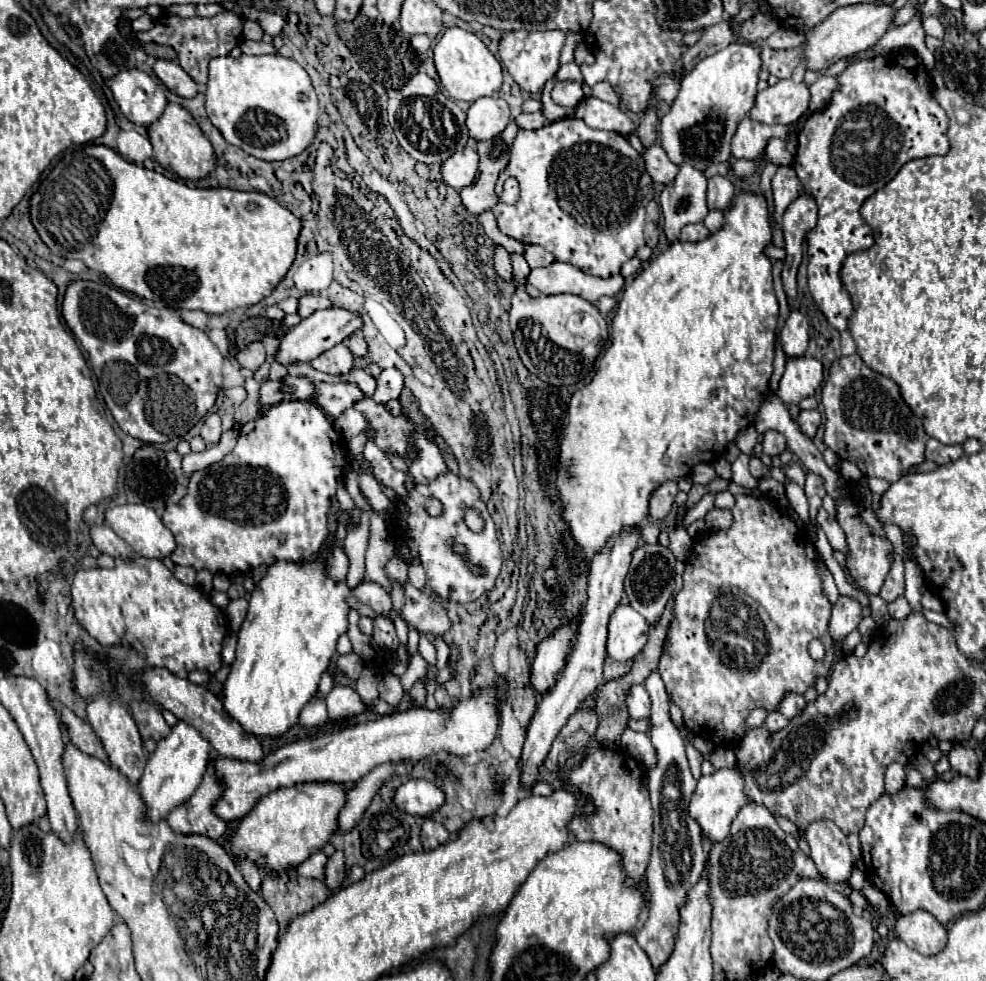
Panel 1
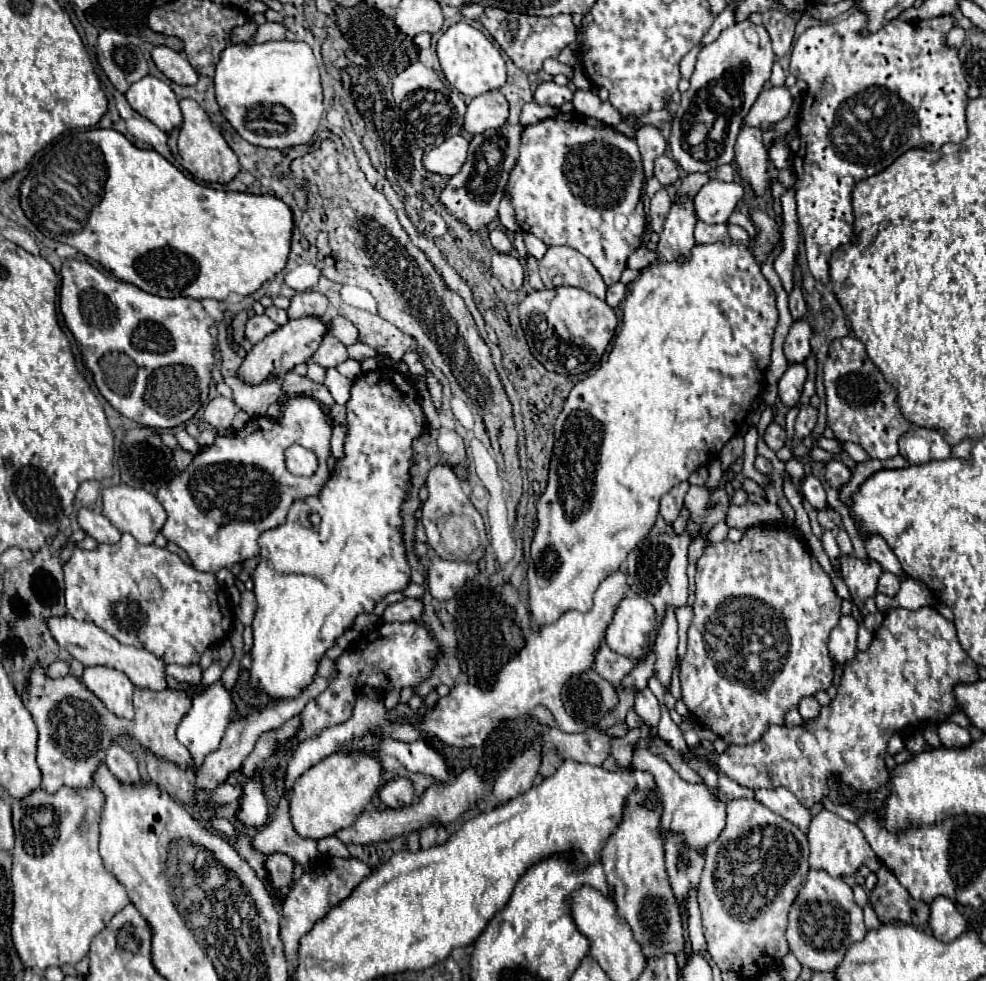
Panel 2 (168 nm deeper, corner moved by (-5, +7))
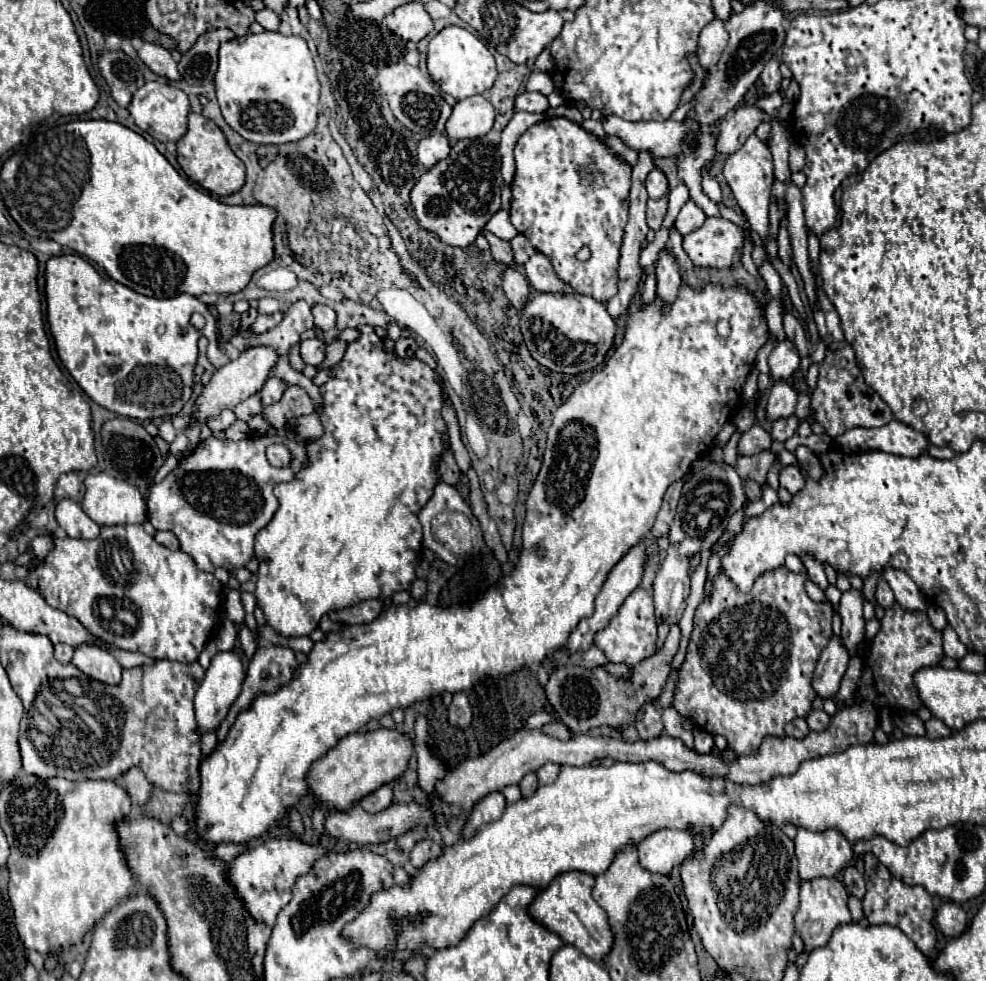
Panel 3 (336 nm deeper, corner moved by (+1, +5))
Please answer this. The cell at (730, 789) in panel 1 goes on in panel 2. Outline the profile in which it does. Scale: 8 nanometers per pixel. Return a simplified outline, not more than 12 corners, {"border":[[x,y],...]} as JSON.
{"border":[[636,748],[632,766],[654,776],[666,830],[706,848],[726,826],[720,792],[684,782]]}

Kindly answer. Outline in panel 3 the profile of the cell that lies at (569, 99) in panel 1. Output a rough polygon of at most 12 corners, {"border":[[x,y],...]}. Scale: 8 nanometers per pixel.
{"border":[[522,92],[514,106],[522,112],[546,112],[548,100],[538,92]]}

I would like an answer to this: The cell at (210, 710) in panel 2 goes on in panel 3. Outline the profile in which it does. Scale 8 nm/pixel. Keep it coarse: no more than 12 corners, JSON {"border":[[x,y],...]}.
{"border":[[234,650],[218,652],[196,692],[200,732],[216,730],[242,690]]}

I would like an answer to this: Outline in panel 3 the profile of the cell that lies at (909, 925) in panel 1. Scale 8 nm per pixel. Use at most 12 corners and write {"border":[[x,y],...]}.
{"border":[[944,902],[936,924],[954,938],[966,930],[968,918],[960,904]]}

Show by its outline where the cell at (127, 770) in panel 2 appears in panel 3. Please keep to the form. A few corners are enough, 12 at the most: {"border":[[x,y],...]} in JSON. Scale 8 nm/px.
{"border":[[132,768],[116,782],[128,790],[132,804],[150,800],[152,784]]}

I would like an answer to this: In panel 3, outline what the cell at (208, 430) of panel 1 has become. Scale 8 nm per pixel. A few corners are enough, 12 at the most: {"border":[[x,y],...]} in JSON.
{"border":[[232,410],[208,420],[212,430],[228,430],[236,422]]}

